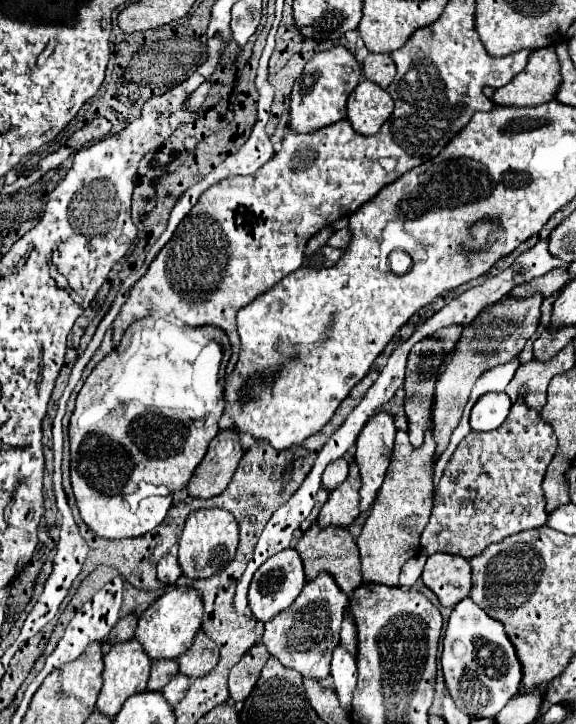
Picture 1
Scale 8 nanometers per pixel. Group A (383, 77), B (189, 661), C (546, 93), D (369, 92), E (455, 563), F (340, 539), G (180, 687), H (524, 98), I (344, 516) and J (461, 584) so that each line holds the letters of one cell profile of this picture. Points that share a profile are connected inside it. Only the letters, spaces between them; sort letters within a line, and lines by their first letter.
A
B
C H
D
E J
F
G
I

